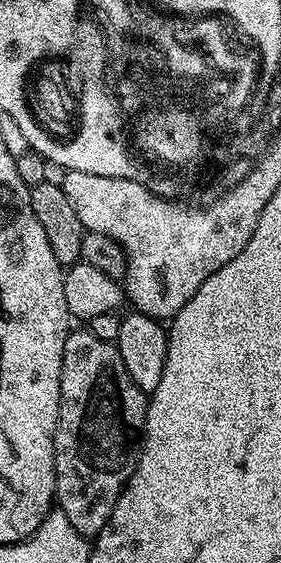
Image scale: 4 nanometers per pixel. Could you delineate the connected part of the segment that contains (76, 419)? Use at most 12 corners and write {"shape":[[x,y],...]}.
{"shape":[[68,330],[55,503],[98,536],[139,460],[148,392]]}

